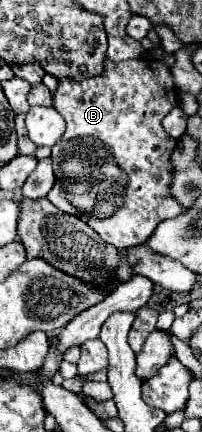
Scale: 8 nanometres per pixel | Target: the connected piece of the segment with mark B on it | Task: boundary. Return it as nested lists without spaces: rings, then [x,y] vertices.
[[[128,59],[128,61],[120,61],[120,63],[112,63],[106,61],[104,63],[106,71],[104,75],[100,75],[100,79],[84,79],[84,81],[60,81],[56,93],[54,93],[54,109],[66,119],[66,133],[62,135],[60,143],[56,143],[56,147],[52,147],[52,163],[54,163],[54,175],[56,175],[56,183],[52,187],[52,191],[48,193],[48,199],[60,209],[66,211],[70,215],[76,215],[78,219],[82,219],[84,223],[88,223],[100,237],[102,241],[114,245],[116,249],[128,249],[128,247],[136,247],[142,245],[156,229],[156,225],[162,219],[168,217],[176,217],[180,215],[182,207],[180,203],[172,197],[170,187],[172,187],[172,151],[174,151],[174,141],[168,137],[168,133],[162,129],[162,119],[164,115],[168,115],[168,111],[172,111],[172,107],[178,105],[178,91],[174,85],[174,77],[170,67],[162,61],[162,59]]]

